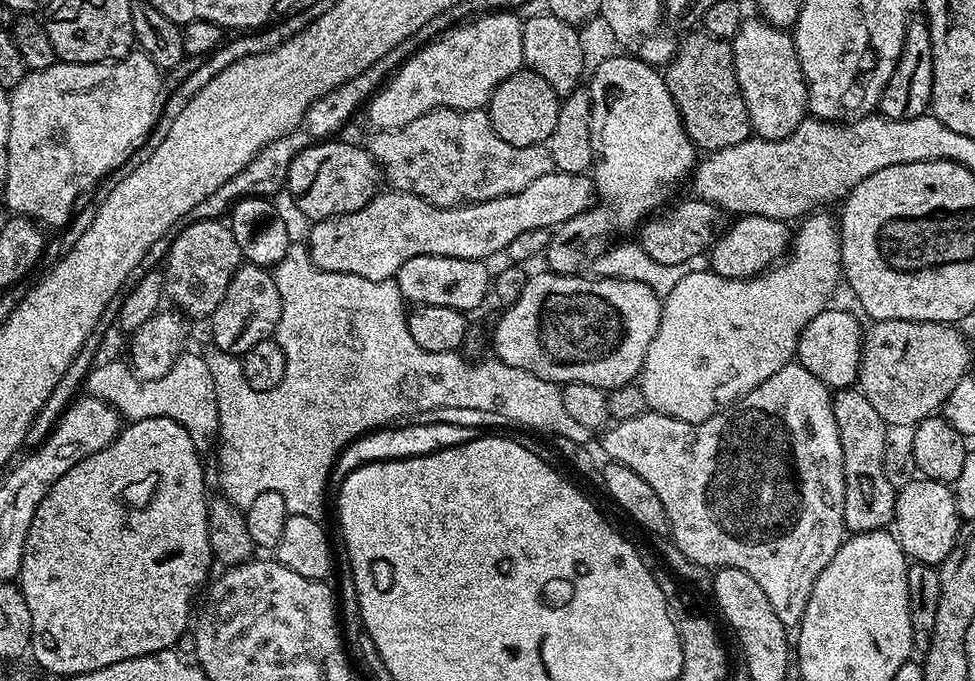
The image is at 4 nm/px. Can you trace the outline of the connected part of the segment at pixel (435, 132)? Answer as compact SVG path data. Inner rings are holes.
M435 108L406 126L376 130L366 141L372 159L380 165L385 181L398 192L413 192L439 208L477 204L526 190L530 182L554 171L547 143L510 146L494 134L484 108Z

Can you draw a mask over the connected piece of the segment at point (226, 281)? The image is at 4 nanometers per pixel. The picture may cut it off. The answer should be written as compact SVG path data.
M220 218L185 223L171 240L168 257L162 265L164 295L177 304L173 305L185 317L207 321L214 310L218 310L218 302L222 302L226 286L230 286L230 278L234 278L242 263L238 242L234 242L231 227Z

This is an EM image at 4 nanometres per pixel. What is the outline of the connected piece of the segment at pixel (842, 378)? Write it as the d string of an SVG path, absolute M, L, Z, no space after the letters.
M829 306L819 312L802 330L798 338L795 359L814 378L818 378L829 389L851 388L860 375L860 349L862 347L862 327L848 312Z

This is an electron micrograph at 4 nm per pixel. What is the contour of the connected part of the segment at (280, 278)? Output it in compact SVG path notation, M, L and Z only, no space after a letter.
M289 243L286 250L286 258L278 262L274 269L278 294L282 298L282 314L278 318L278 326L274 333L276 344L282 350L286 358L286 374L278 386L271 388L269 392L220 392L218 401L218 422L220 423L220 434L218 437L218 449L220 448L220 488L219 491L234 506L246 509L258 494L266 494L266 490L274 490L286 498L286 510L294 516L305 516L323 521L324 517L324 491L330 485L332 468L336 465L336 459L343 452L347 444L364 435L365 432L373 431L391 425L393 422L403 421L405 418L416 418L423 412L432 411L438 407L466 407L473 410L494 411L495 414L502 414L507 422L521 424L524 428L533 428L536 432L552 432L556 436L568 438L571 442L587 445L590 430L582 426L582 422L574 422L570 414L566 414L564 405L564 393L561 385L538 378L521 368L506 366L506 362L489 358L480 360L477 364L467 364L460 357L459 351L455 352L427 352L414 342L408 329L408 318L406 315L406 301L404 295L400 293L399 286L395 279L391 280L371 280L362 278L358 274L342 274L341 272L331 272L322 270L312 265L312 259L307 247L303 243Z

